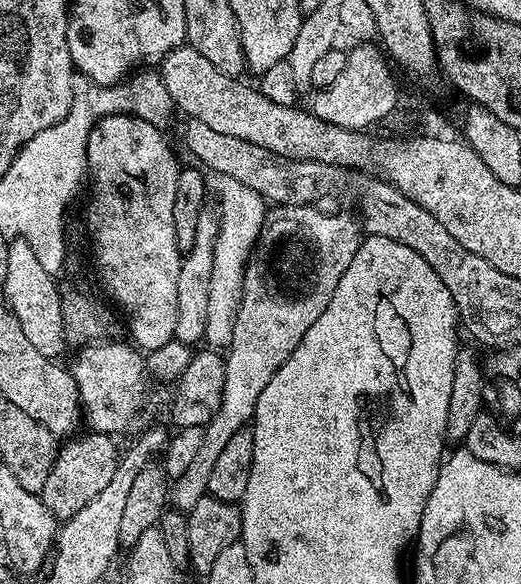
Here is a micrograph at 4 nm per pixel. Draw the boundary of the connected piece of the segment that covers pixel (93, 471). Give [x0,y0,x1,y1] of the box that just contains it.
[41,434,121,521]

